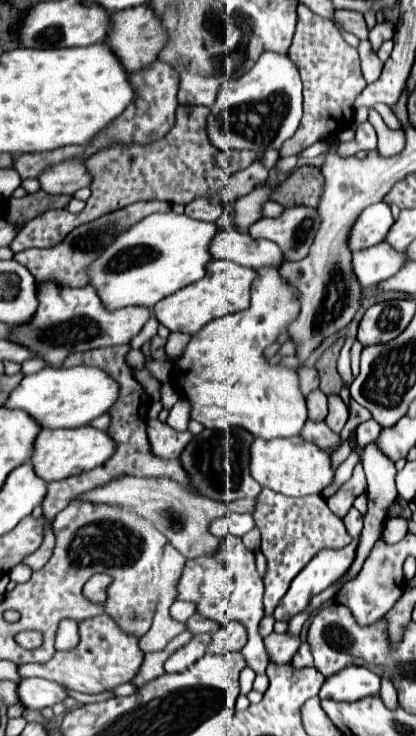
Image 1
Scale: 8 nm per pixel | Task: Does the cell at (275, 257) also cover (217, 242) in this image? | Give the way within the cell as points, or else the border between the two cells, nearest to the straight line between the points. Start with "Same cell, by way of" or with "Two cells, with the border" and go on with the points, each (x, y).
Same cell, by way of (256, 257)

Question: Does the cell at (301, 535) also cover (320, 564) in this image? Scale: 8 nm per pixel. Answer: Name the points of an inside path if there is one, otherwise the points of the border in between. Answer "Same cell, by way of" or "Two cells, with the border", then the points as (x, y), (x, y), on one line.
Two cells, with the border (289, 589), (291, 581), (309, 564), (309, 561), (315, 555), (319, 554), (319, 551), (323, 549), (342, 549), (350, 545), (352, 540)

